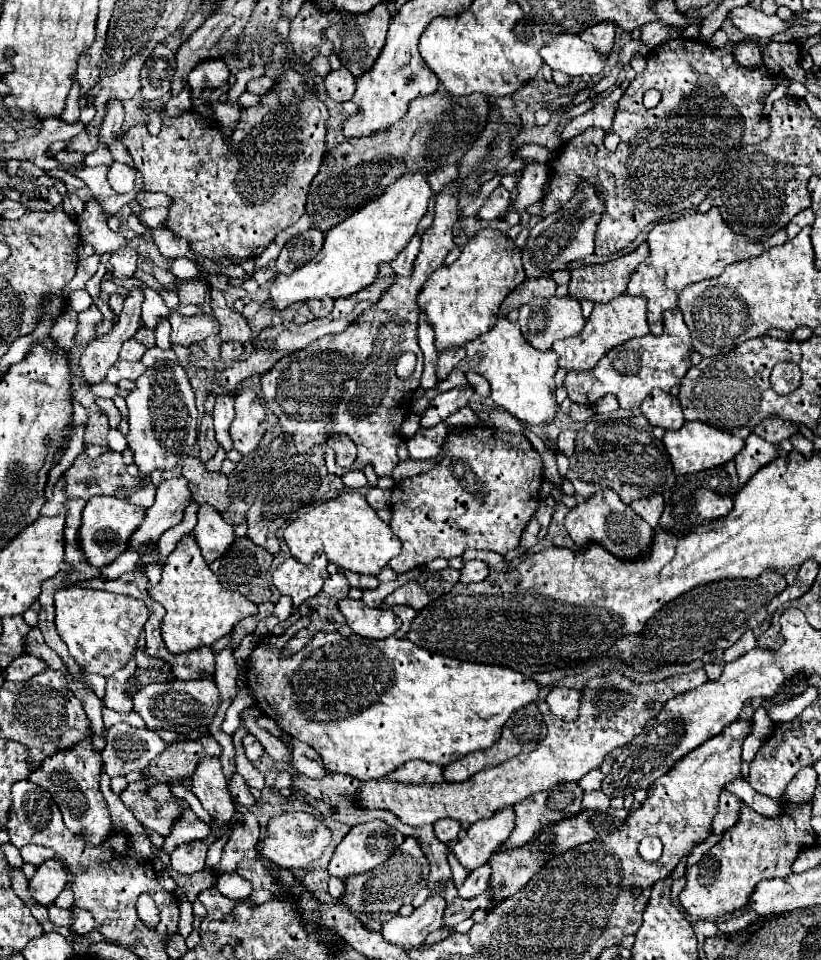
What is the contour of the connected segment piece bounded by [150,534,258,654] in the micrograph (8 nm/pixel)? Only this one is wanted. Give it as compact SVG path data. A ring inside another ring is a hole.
M186 534L166 558L162 580L150 588L150 596L166 608L162 622L162 638L172 654L188 652L198 646L212 646L218 638L228 634L236 622L250 614L258 614L258 606L252 604L240 592L226 590L216 574L210 570L192 534Z

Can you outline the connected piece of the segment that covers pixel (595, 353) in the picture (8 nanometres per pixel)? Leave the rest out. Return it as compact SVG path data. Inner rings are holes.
M620 294L614 300L606 304L594 304L594 310L582 328L578 336L566 338L560 348L560 340L554 342L552 350L558 354L558 364L566 370L588 370L594 368L594 364L614 346L636 338L636 336L646 336L648 330L648 300L644 296L630 296L630 294Z

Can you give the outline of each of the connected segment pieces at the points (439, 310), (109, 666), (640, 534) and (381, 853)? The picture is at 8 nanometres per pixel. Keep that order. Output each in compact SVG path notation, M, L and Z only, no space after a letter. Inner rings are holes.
M484 228L468 238L458 260L432 272L418 294L420 310L424 310L430 316L430 324L434 324L438 352L462 346L474 340L474 336L494 328L502 300L522 284L522 280L526 280L522 248L518 248L512 238L494 228Z
M66 588L54 596L56 604L56 628L60 638L70 650L70 656L86 672L112 676L124 668L136 652L144 624L150 618L150 610L138 598L126 594L114 594L106 590Z
M612 488L596 492L594 496L586 498L582 504L576 504L566 514L564 526L578 550L584 548L588 542L600 542L614 556L622 556L622 558L636 558L644 554L652 540L650 524L646 524L628 504L624 504Z
M372 820L366 824L352 826L350 832L346 834L346 838L336 846L336 852L328 864L328 872L330 872L330 876L336 876L336 878L348 878L352 874L368 872L368 870L376 868L378 864L386 862L402 842L404 842L404 834L398 832L396 828L388 826L382 820Z

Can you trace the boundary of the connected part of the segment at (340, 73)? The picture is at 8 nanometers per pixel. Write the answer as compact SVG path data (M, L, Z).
M344 66L340 70L332 70L324 78L324 84L334 102L346 102L346 100L352 100L354 96L354 76L346 72Z

